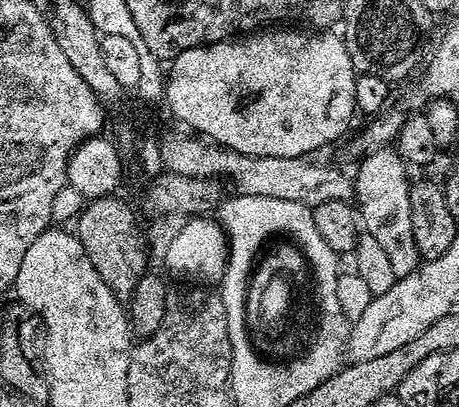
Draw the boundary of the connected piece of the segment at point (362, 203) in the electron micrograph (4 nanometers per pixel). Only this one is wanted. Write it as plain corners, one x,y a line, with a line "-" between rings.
383,147
371,149
361,158
358,174
353,174
356,194
356,212
361,228
388,254
395,279
408,275
418,268
420,258
416,247
416,238
412,235
412,203
410,202
411,178
406,178
408,166
402,160
397,148

